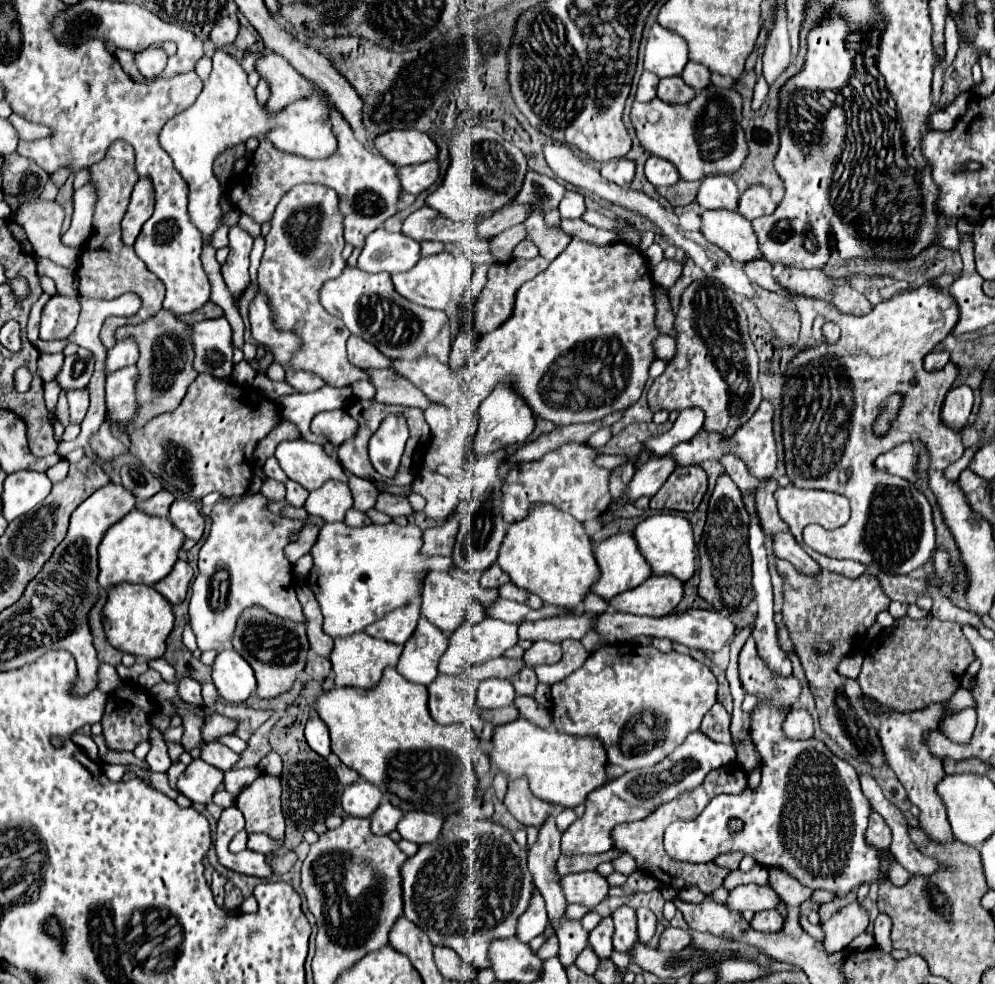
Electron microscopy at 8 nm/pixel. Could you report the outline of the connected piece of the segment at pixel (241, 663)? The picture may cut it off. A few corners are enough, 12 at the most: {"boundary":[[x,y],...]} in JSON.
{"boundary":[[236,650],[218,652],[212,682],[234,704],[256,690],[254,670]]}

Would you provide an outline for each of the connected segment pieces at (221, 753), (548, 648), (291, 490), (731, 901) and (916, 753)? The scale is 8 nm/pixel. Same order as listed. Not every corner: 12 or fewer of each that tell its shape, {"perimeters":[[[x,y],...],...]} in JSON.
{"perimeters":[[[220,742],[204,744],[200,758],[226,772],[240,760]],[[534,642],[524,664],[536,668],[562,658],[560,644]],[[292,480],[286,482],[286,502],[304,506],[308,492]],[[736,886],[726,906],[734,912],[776,908],[778,894],[770,886]],[[964,686],[944,704],[880,718],[890,768],[932,842],[954,840],[936,784],[938,758],[924,744],[944,712],[974,706]]]}

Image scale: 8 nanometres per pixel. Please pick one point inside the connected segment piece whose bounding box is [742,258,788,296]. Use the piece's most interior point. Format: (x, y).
(759, 271)

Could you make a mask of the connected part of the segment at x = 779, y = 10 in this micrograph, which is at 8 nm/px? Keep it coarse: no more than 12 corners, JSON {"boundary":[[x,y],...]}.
{"boundary":[[774,6],[764,46],[768,84],[790,64],[786,6]]}

